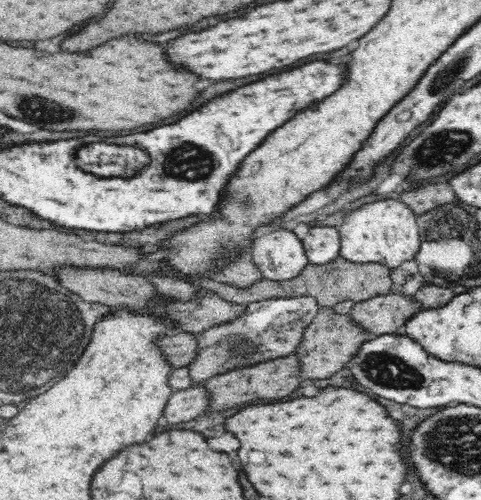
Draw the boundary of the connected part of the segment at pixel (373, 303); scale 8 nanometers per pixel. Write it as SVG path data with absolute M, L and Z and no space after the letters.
M394 286L388 293L358 302L351 315L366 330L377 336L390 334L400 328L414 312L420 310L422 302L414 298L412 295L403 294L399 287Z

